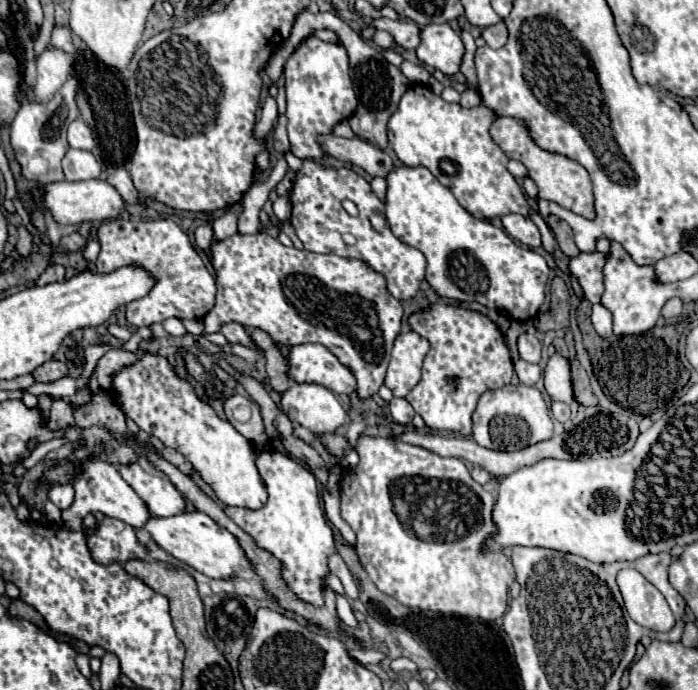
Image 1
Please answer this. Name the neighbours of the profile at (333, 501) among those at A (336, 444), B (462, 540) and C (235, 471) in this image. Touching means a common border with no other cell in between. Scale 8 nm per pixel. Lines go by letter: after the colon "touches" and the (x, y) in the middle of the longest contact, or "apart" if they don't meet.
A: apart
B: touches (341, 515)
C: apart

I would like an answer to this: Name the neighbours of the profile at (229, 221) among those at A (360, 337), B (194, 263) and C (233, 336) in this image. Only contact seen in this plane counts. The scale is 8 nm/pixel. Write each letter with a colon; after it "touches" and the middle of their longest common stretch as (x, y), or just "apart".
A: touches (226, 236)
B: apart
C: apart

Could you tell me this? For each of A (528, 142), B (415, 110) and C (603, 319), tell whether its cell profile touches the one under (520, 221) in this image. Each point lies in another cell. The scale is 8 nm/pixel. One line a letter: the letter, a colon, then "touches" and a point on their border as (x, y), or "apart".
A: apart
B: touches (515, 212)
C: apart

